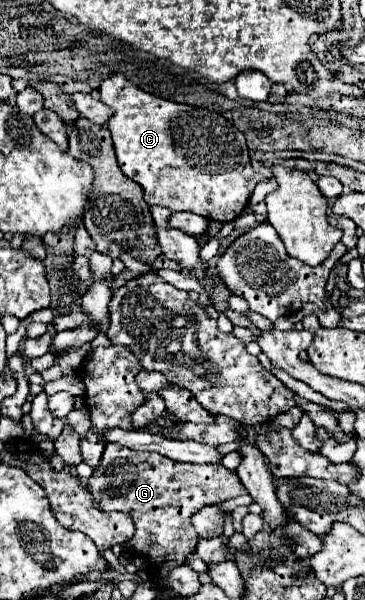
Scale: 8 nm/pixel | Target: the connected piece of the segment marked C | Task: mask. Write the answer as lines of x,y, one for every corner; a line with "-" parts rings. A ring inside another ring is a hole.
115,73
101,83
99,99
113,109
113,115
107,121
107,129
113,137
119,167
125,177
143,187
145,201
149,205
161,205
171,211
197,213
201,217
207,217
209,221
219,223
229,223
245,211
257,179
249,163
243,133
235,131
235,127
223,115
203,107
195,109
145,93
143,89
127,81
121,73

